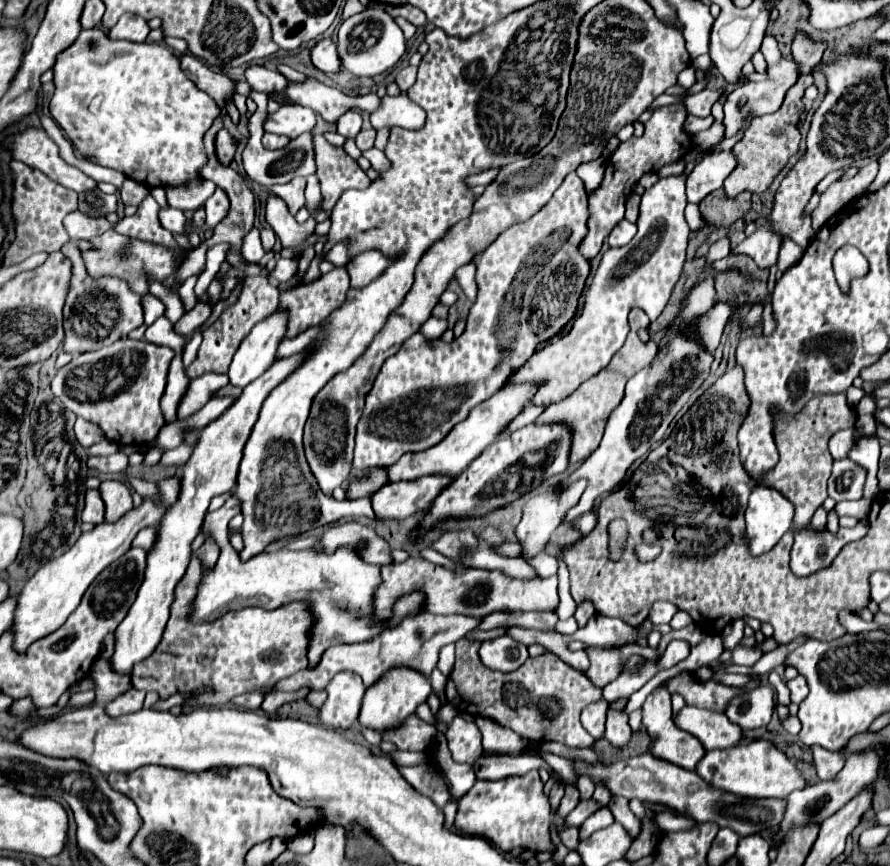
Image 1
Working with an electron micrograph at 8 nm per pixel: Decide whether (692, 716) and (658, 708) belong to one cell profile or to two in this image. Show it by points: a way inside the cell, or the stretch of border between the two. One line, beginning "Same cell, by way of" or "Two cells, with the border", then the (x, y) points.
Two cells, with the border (673, 713), (673, 720), (676, 724), (676, 727), (696, 737), (696, 739), (702, 744), (702, 747), (704, 747), (704, 749), (707, 752)

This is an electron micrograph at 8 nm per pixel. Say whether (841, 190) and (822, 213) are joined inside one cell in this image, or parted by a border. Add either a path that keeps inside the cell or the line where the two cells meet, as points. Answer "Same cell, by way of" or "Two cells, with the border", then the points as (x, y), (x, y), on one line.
Same cell, by way of (832, 202)

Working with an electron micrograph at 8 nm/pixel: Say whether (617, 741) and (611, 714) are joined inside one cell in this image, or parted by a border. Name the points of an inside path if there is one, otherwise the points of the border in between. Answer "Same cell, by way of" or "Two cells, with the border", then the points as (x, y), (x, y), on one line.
Same cell, by way of (618, 730)

